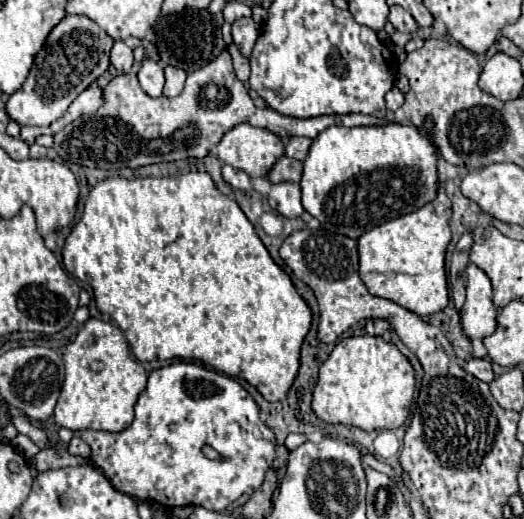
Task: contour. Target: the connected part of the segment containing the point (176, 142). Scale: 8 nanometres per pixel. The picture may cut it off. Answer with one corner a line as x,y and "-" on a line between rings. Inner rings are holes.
223,52
211,64
199,68
187,76
185,88
179,96
151,98
147,96
137,80
135,72
115,76
105,88
105,104
91,116
81,116
79,120
65,126
55,134
57,154
79,166
101,168
101,170
121,170
121,168
141,168
157,162
175,162
185,158
203,158
213,146
219,144
225,132
233,126
247,122
257,128
265,128
281,138
307,136
315,138
329,126
371,126
385,124
367,114
345,114
345,116
317,116
317,118
289,118
271,108
255,108
245,84
237,80
231,64
231,54

